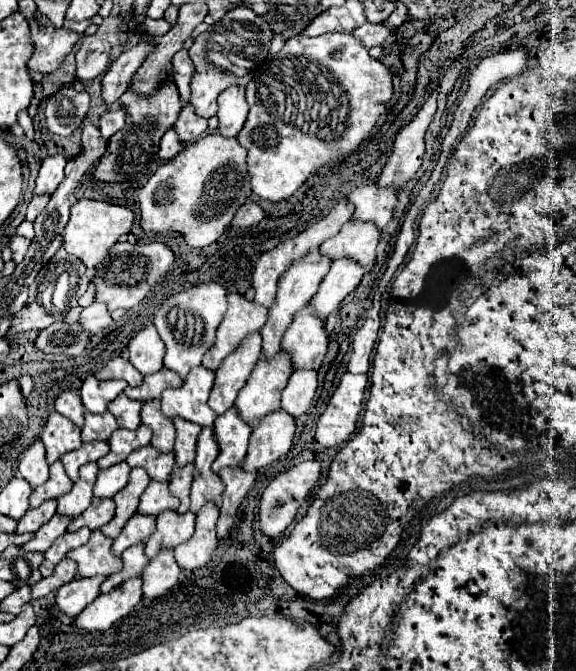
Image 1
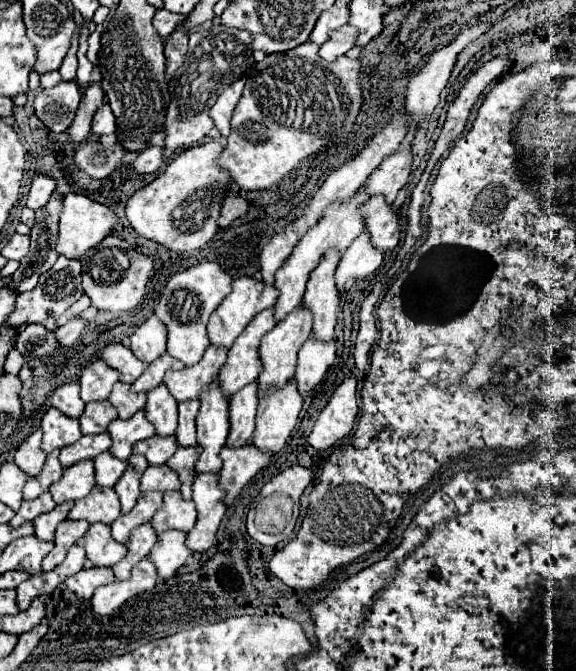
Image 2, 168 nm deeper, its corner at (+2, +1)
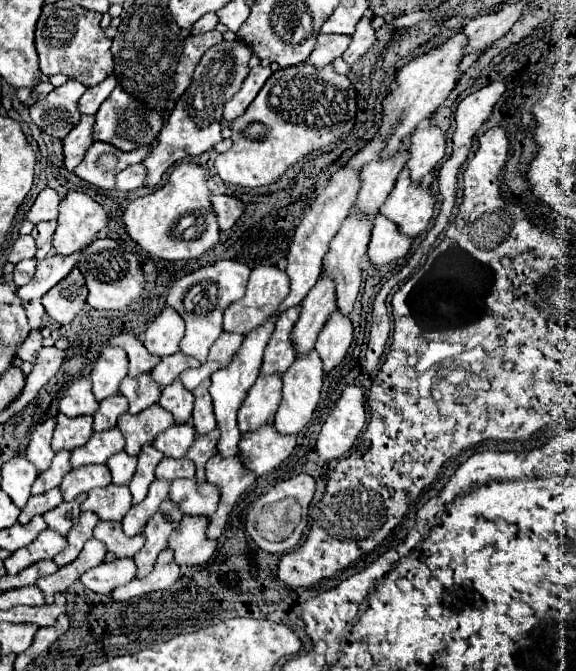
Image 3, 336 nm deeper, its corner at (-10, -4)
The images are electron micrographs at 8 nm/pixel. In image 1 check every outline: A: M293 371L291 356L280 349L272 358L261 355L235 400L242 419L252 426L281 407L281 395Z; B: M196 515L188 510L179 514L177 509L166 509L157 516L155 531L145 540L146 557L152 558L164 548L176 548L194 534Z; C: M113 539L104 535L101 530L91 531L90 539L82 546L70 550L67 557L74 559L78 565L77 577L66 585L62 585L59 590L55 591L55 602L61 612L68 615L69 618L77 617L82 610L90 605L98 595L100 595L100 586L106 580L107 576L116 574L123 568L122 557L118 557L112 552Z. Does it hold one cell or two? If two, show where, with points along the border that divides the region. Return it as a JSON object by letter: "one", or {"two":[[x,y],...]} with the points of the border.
{"A":"one","B":"one","C":{"two":[[78,576],[87,577],[96,574],[106,576]]}}

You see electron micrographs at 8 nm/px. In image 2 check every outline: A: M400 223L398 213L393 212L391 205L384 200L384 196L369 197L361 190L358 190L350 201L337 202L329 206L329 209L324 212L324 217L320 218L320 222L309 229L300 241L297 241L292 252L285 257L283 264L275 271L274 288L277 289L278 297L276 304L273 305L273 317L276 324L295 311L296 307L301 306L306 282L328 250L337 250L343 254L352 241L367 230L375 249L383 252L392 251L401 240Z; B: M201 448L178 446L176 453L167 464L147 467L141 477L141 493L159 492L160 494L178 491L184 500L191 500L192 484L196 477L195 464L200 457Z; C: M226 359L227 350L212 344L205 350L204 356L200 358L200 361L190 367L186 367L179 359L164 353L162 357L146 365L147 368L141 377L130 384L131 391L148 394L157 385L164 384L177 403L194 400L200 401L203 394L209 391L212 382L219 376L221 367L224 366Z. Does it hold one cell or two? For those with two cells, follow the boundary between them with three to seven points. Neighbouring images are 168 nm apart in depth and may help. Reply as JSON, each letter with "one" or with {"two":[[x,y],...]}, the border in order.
{"A":{"two":[[369,197],[358,208],[365,229]]},"B":{"two":[[167,464],[179,480],[180,491]]},"C":{"two":[[185,366],[179,369],[170,369],[163,376],[163,383]]}}

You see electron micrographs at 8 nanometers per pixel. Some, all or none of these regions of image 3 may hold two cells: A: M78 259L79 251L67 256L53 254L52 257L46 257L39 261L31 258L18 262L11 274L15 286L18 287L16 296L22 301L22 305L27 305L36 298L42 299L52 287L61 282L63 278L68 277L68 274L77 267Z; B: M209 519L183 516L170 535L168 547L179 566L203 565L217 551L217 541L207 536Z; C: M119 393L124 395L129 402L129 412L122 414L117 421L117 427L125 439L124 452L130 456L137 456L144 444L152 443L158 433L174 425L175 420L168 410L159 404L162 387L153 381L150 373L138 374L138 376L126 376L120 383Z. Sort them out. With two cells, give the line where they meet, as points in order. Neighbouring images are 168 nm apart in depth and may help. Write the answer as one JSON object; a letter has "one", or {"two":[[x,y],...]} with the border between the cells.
{"A":{"two":[[37,261],[32,277],[18,287]]},"B":"one","C":{"two":[[158,403],[149,405],[138,413],[129,412]]}}

